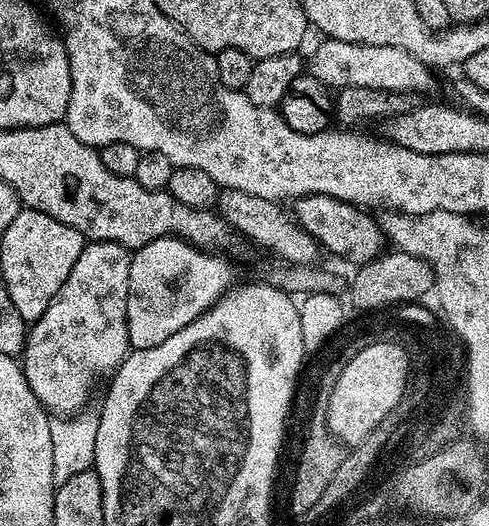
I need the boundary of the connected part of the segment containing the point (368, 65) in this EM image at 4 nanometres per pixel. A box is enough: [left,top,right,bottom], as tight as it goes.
[307,38,435,95]

